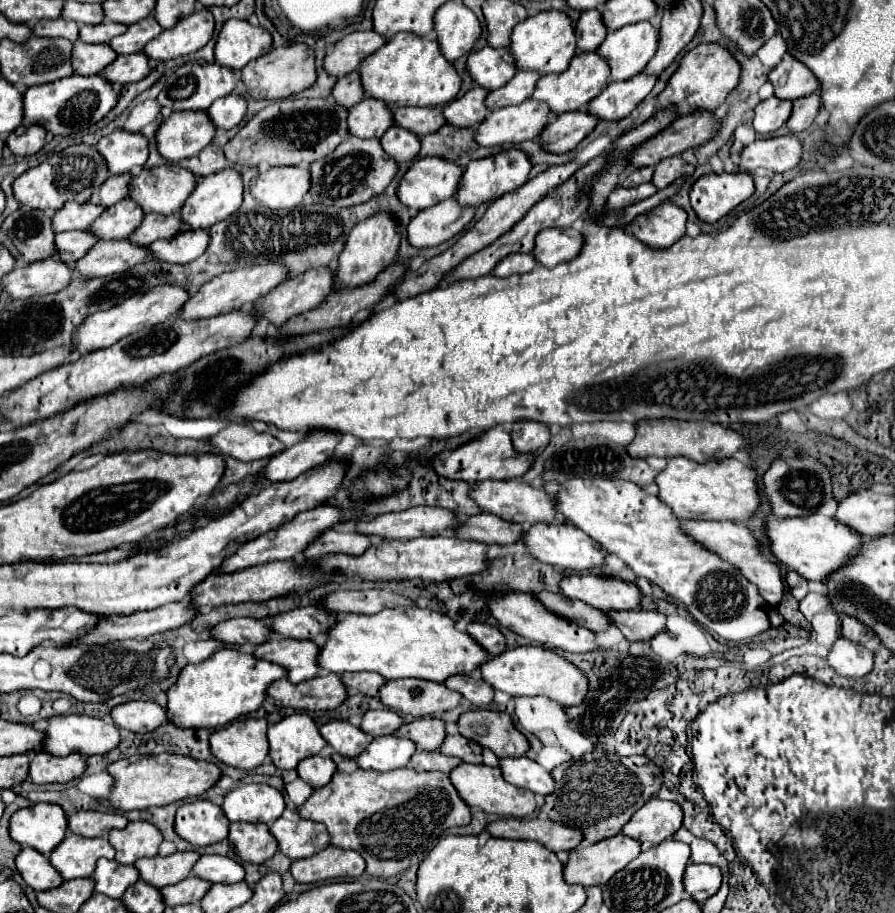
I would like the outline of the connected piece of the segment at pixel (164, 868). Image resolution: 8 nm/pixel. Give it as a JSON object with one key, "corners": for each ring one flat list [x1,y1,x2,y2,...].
{"corners":[[185,851,185,853,173,853,167,857,151,857,151,859,141,859,137,861,135,869,139,871,139,877,157,887,163,889,165,885,175,885,189,877,199,853,195,851]]}

